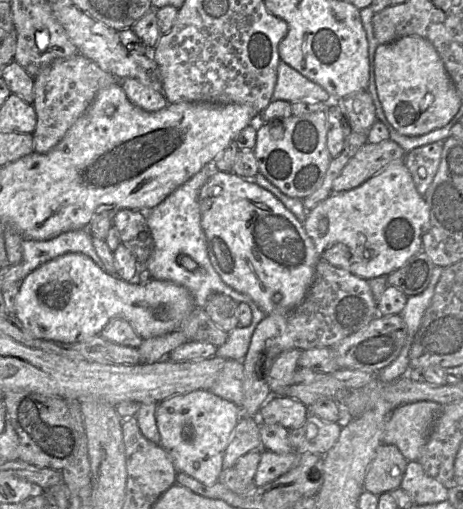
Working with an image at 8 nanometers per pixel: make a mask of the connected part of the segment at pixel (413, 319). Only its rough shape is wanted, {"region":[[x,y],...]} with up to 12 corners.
{"region":[[434,266],[427,288],[407,297],[399,315],[414,339],[445,268]]}

